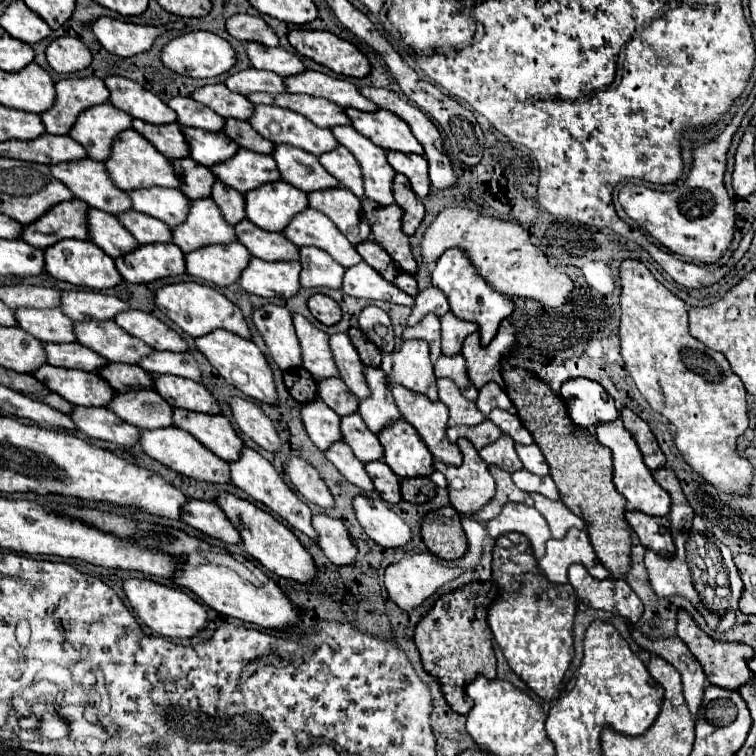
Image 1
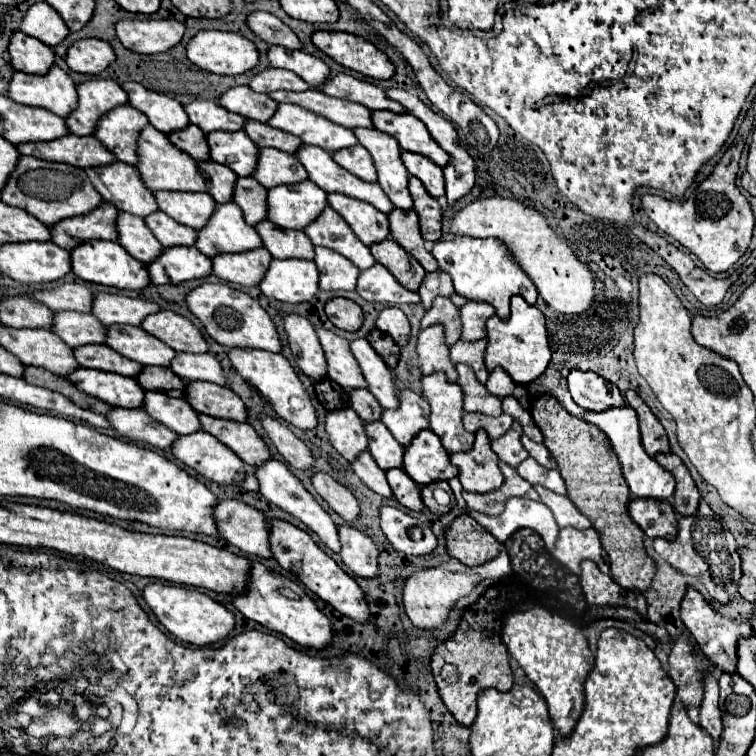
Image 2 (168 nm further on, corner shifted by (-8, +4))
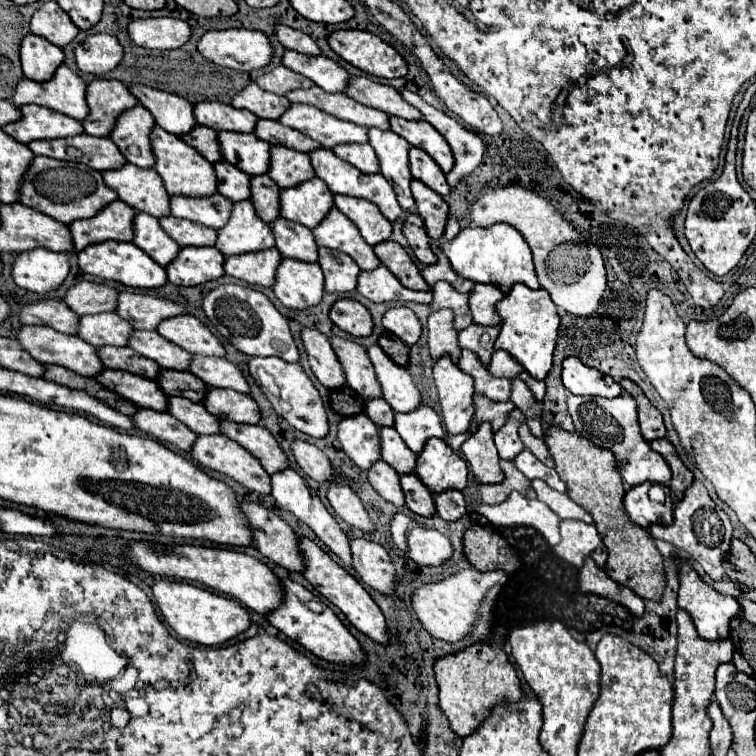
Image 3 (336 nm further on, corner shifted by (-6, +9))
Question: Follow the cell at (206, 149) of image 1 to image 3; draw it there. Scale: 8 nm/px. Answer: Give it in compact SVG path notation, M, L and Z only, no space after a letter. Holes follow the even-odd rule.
M218 133L218 143L224 161L242 169L248 175L262 175L268 171L270 145L254 133Z

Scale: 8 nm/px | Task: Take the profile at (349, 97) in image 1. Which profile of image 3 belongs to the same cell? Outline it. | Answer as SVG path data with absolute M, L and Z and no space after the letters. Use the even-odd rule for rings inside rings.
M350 77L344 93L352 99L356 99L362 105L380 109L388 115L396 115L396 117L404 117L404 119L422 119L420 111L416 107L412 107L410 103L406 103L402 99L402 95L384 83L376 83L368 77Z

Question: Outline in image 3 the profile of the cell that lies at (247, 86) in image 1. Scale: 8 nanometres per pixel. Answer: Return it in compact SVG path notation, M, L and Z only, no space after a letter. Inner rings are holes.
M278 65L276 69L260 75L256 79L256 83L264 91L270 91L270 93L276 93L276 95L286 95L292 89L310 89L314 85L310 79L306 79L304 75L300 75L296 71L286 69L284 65Z

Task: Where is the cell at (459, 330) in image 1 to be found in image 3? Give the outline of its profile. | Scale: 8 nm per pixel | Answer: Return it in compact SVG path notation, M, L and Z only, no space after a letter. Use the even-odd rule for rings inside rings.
M476 285L470 293L470 313L476 325L498 325L500 317L496 315L496 303L502 299L502 291L494 285Z

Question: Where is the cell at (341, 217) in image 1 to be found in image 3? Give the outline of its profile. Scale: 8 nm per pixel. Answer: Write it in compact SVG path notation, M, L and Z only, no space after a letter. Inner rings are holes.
M334 195L334 205L358 227L368 245L382 243L390 237L392 225L386 221L386 217L382 217L380 209L374 203L346 195Z

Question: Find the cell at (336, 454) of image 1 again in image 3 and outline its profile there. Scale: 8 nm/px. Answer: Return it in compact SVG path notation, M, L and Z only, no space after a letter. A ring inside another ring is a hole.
M376 461L368 471L370 485L390 503L402 507L404 505L404 493L398 481L398 473L384 461Z

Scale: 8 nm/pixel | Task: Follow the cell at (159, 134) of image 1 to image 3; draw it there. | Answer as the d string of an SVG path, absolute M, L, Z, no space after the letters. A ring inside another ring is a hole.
M196 125L190 133L180 137L184 143L188 143L190 147L194 147L204 159L208 159L210 163L216 163L222 159L220 147L218 147L218 137L214 133L214 129L206 129Z

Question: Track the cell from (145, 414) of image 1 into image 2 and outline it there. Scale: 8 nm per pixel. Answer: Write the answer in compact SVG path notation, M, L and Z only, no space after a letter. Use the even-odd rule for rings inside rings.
M146 392L144 410L176 434L194 434L202 430L196 410L192 410L186 400L170 398L160 392Z

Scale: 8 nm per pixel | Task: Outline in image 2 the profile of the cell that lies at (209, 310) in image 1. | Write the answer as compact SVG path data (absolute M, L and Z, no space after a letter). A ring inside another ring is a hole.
M202 284L186 296L186 304L218 344L226 348L260 348L268 352L282 352L282 342L272 318L260 302L246 292L234 290L226 284Z

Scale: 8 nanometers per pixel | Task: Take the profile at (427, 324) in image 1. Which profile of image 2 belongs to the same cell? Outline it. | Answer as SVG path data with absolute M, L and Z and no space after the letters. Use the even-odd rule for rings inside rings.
M440 296L432 302L432 308L426 312L426 316L422 318L422 328L428 328L432 324L442 322L442 326L446 328L446 344L454 346L460 338L462 332L462 322L460 322L460 308L452 304L452 300Z

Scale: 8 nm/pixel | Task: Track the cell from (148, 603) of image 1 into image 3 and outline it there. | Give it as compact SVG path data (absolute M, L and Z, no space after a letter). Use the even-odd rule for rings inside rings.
M162 579L162 581L154 583L152 595L154 595L154 601L156 601L158 609L162 611L166 623L182 639L192 641L192 643L200 643L200 645L208 645L208 647L222 645L228 639L240 635L244 629L250 627L250 615L238 601L210 593L192 583Z

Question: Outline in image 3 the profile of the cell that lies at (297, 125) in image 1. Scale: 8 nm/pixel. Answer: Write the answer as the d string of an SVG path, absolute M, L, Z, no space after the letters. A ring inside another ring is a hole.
M290 105L278 119L282 125L302 131L318 141L322 147L332 149L340 143L366 143L368 133L356 123L336 119L312 105Z

